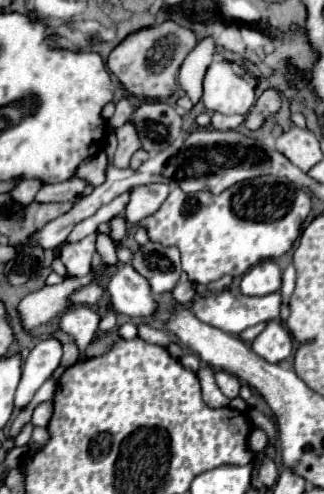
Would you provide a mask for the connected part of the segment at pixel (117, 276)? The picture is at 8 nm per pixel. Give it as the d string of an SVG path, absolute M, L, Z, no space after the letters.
M129 263L117 267L107 277L105 287L113 309L129 317L147 317L155 313L157 301L149 291L149 283L129 267Z

